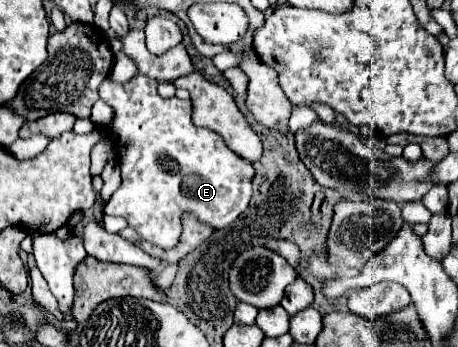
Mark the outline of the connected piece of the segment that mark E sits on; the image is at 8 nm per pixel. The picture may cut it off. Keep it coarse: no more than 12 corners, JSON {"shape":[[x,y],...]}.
{"shape":[[105,79],[121,187],[109,199],[169,249],[181,217],[223,229],[253,165],[157,81]]}

